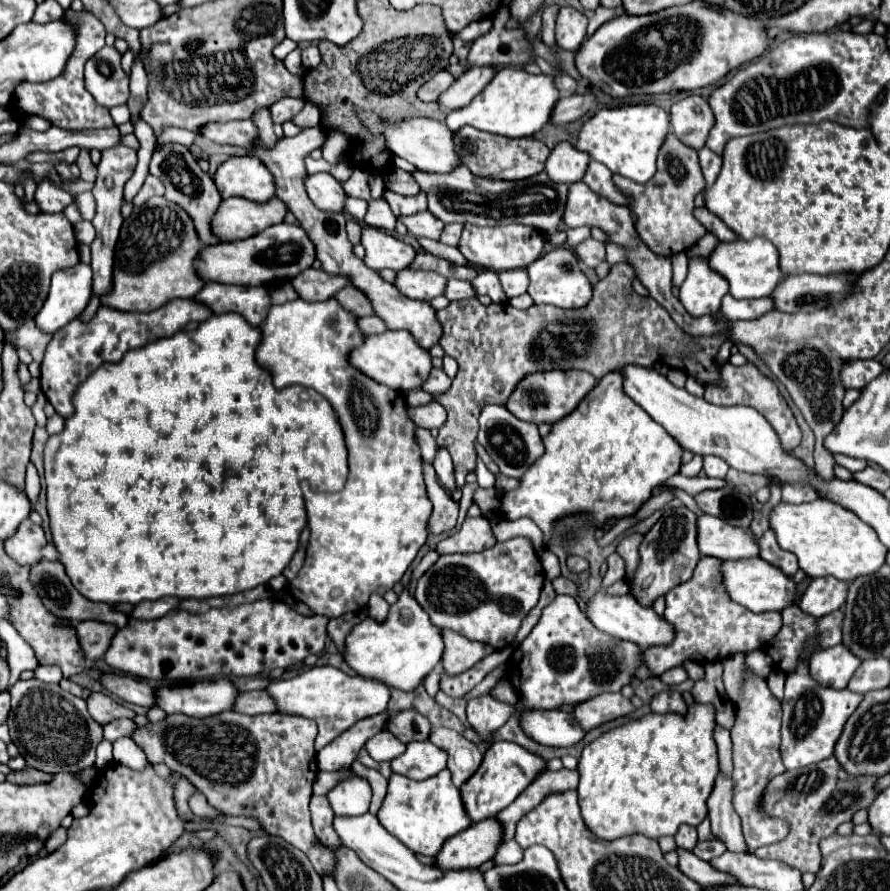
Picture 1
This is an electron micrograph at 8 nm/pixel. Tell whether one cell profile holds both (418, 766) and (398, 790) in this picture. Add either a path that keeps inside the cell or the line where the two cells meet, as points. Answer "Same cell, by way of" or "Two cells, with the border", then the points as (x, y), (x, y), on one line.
Two cells, with the border (392, 774), (399, 774), (404, 776), (404, 778), (414, 779), (415, 781), (424, 781), (438, 775), (447, 768)

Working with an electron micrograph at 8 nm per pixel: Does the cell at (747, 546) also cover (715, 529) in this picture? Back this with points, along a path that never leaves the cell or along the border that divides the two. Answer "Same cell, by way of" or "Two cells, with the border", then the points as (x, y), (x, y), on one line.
Same cell, by way of (728, 540)

